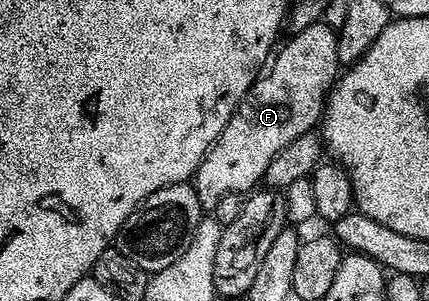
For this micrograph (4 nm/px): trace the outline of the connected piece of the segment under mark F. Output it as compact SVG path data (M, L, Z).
M319 22L312 26L304 26L304 30L293 33L289 38L291 40L286 45L283 43L277 49L264 74L259 75L254 85L246 91L232 118L228 118L228 126L224 126L224 130L216 138L214 145L206 151L206 157L194 173L192 183L198 192L203 209L214 209L216 202L220 202L224 194L233 192L246 194L257 189L263 183L272 158L276 158L276 154L280 154L280 150L284 150L288 142L296 142L300 134L313 132L319 127L326 107L326 98L330 94L330 89L334 87L334 81L340 75L336 54L338 33L324 22Z

